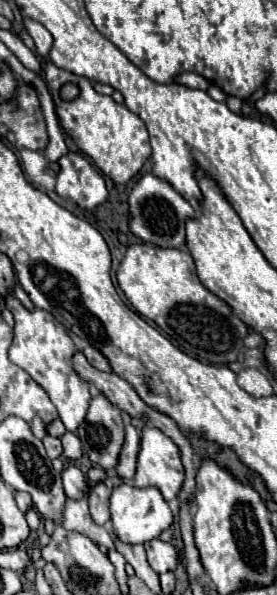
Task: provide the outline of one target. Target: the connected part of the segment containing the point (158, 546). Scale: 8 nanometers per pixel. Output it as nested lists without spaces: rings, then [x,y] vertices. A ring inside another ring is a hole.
[[[154,538],[154,540],[146,542],[144,548],[146,548],[146,554],[148,554],[150,566],[158,574],[176,568],[176,564],[178,564],[178,552],[174,550],[174,546],[170,542],[162,542],[160,538]]]

